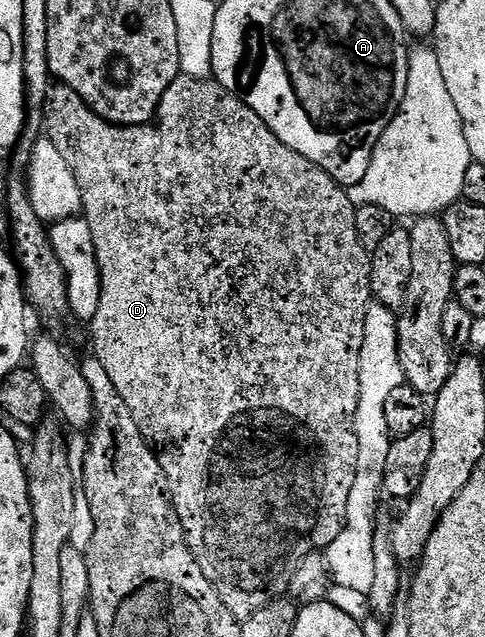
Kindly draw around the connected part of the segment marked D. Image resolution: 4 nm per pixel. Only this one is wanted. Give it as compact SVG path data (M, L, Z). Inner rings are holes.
M180 77L164 93L160 110L156 115L156 122L153 125L140 127L124 127L116 123L109 123L101 119L96 112L91 111L90 106L83 101L80 93L61 85L51 86L50 94L46 97L44 108L44 135L60 149L64 161L76 173L76 181L82 190L82 209L86 224L92 229L92 237L98 254L100 265L100 309L96 309L96 317L88 325L90 339L94 342L93 358L104 365L108 372L108 378L112 385L116 385L116 393L124 397L124 405L132 409L132 421L140 429L140 433L146 438L147 443L157 448L156 454L160 465L166 474L166 481L171 499L174 500L174 508L178 514L178 520L182 522L182 528L186 534L186 544L190 547L194 559L200 565L204 577L216 589L220 601L230 610L239 621L252 617L264 605L268 605L273 599L283 598L290 590L292 573L296 573L296 565L304 561L314 551L325 552L332 545L336 537L339 537L346 525L346 514L348 513L348 495L352 490L352 483L357 473L357 441L356 441L356 409L360 405L360 349L364 349L364 321L372 302L370 294L370 256L371 252L360 245L360 233L356 233L356 208L350 200L347 188L336 182L324 169L320 169L308 157L296 153L296 149L288 149L268 125L264 125L261 117L247 105L243 99L226 91L213 78L209 79L187 79Z

